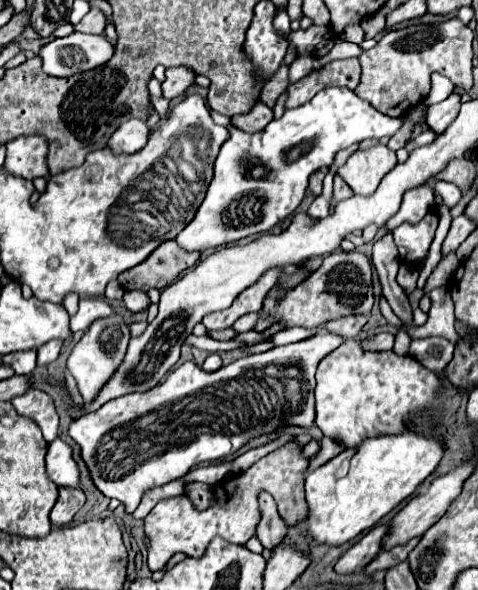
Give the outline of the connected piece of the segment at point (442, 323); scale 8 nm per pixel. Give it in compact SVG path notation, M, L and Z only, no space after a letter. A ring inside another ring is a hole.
M441 286L430 292L432 292L432 308L428 321L423 327L409 325L409 335L413 339L439 335L457 343L459 335L455 331L454 303L447 287Z

